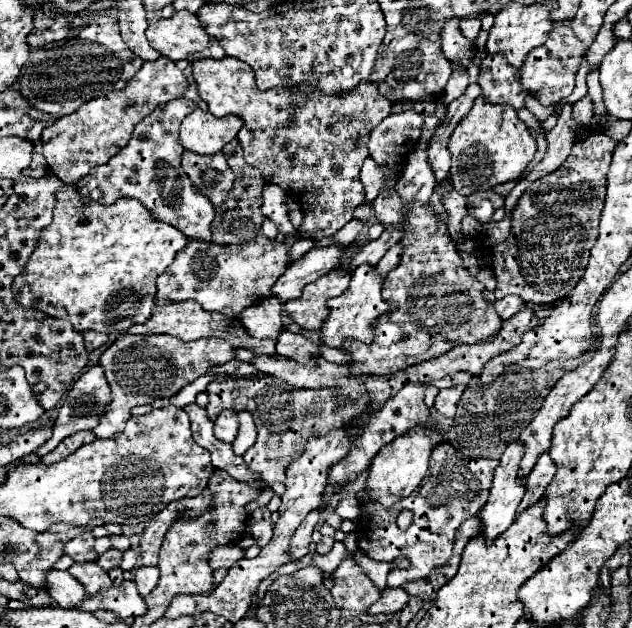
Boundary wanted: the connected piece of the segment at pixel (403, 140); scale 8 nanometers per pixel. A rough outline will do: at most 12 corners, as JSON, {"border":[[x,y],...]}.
{"border":[[388,115],[370,133],[370,157],[396,163],[414,149],[424,117]]}

